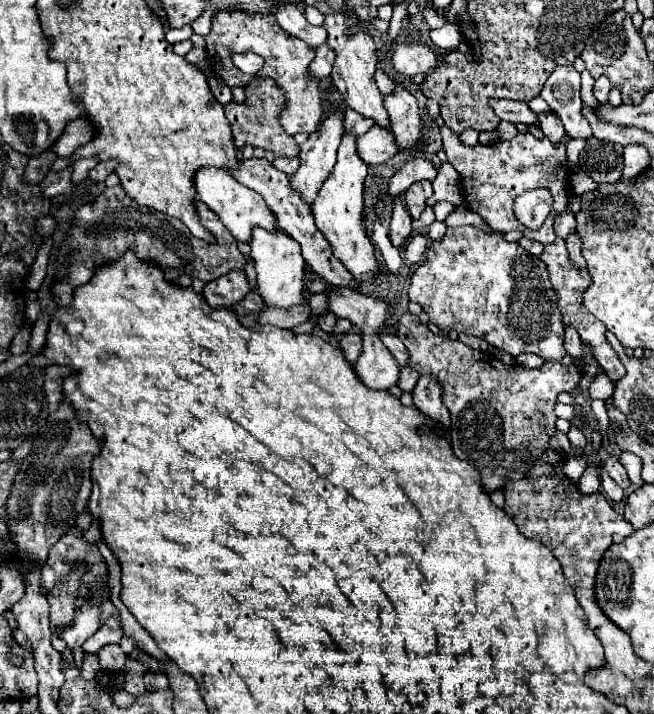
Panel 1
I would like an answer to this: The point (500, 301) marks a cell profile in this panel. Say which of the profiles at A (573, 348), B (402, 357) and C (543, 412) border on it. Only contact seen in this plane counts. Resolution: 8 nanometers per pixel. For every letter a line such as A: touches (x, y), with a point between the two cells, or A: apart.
A: touches (563, 341)
B: apart
C: touches (553, 359)

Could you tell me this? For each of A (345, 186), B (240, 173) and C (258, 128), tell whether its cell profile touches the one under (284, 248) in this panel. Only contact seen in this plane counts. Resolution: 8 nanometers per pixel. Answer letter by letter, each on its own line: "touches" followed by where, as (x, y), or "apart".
A: apart
B: touches (296, 241)
C: apart

